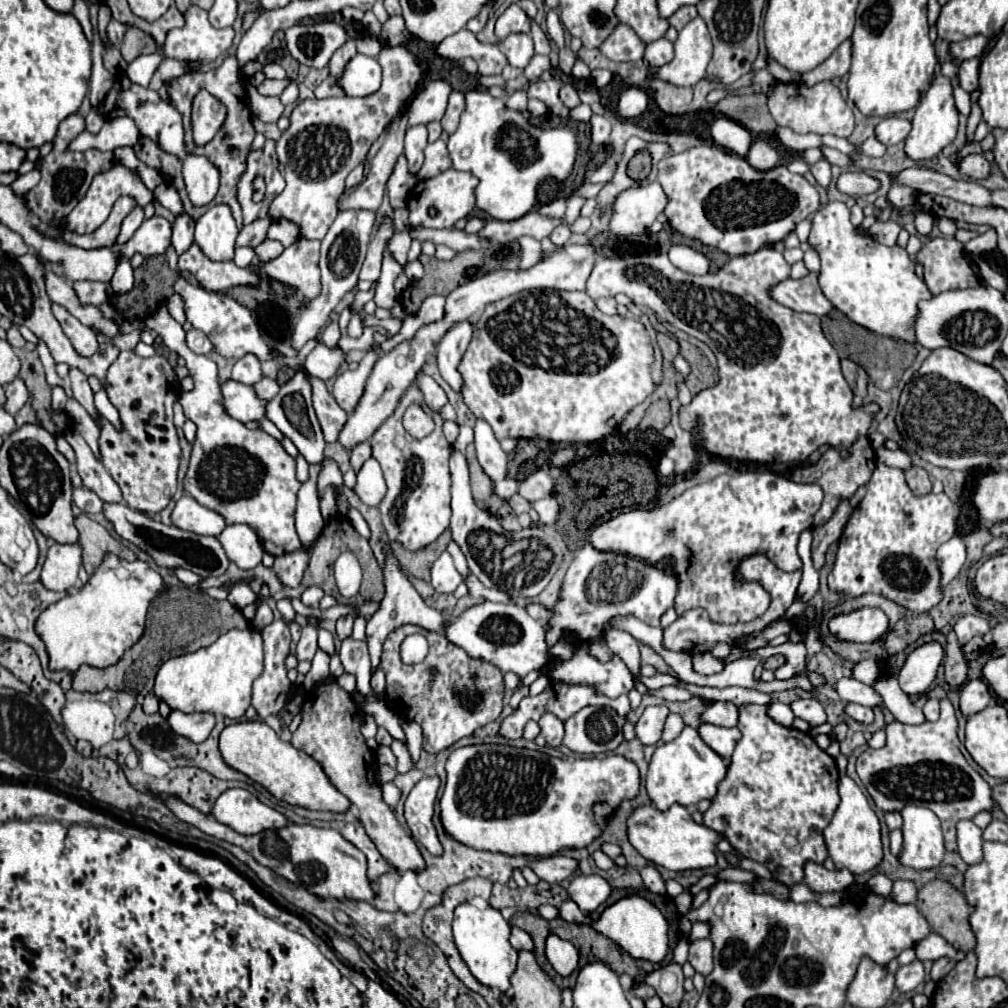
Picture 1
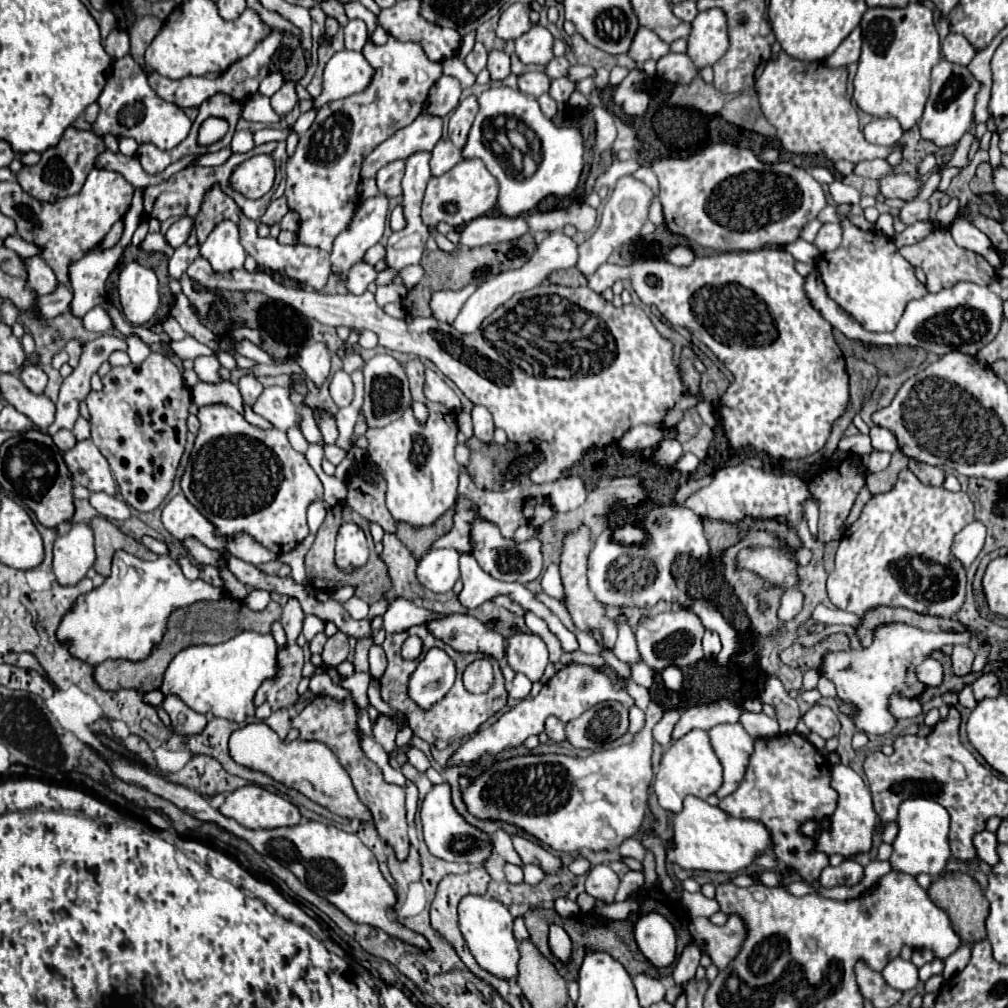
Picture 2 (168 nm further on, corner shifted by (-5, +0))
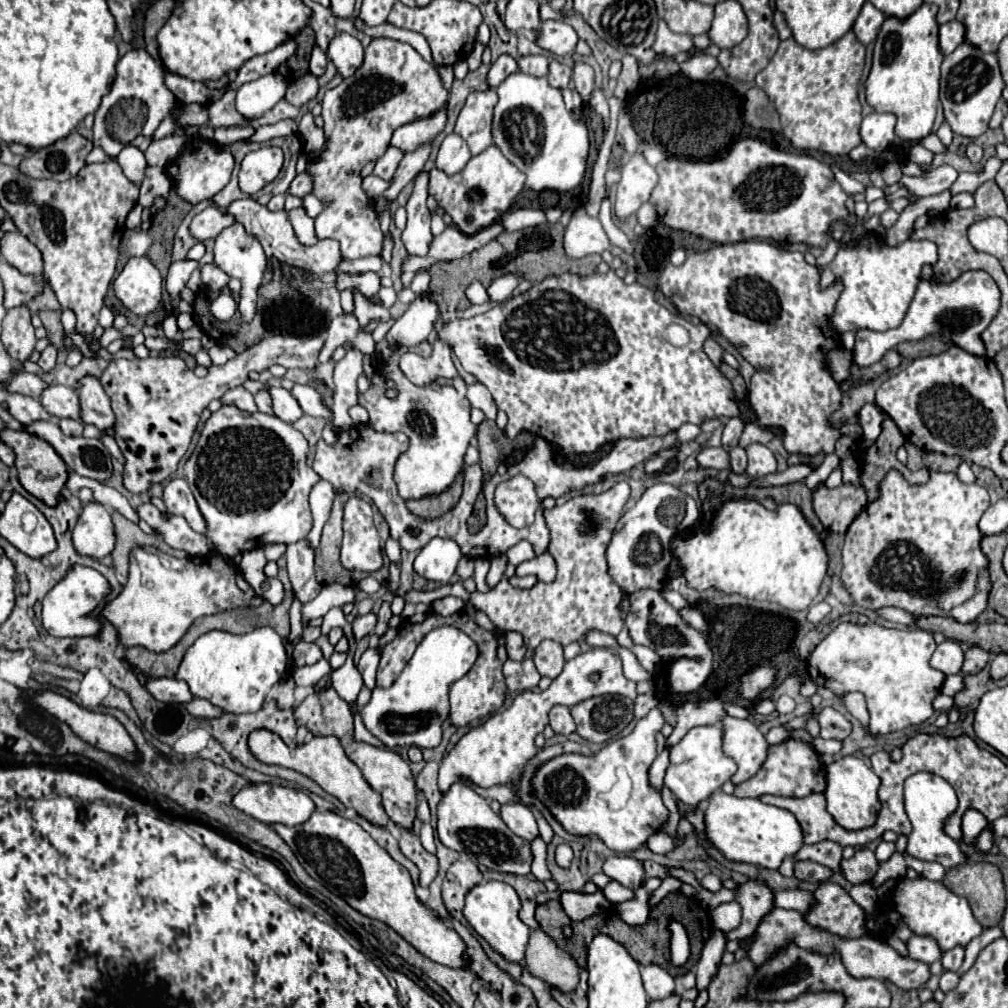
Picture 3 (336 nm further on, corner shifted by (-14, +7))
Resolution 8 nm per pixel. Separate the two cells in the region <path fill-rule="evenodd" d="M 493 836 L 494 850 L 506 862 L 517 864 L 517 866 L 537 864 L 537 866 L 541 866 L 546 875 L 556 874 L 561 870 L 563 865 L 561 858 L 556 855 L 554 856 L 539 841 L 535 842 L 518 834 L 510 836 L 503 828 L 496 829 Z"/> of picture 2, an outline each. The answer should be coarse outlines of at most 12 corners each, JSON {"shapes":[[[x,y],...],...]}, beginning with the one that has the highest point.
{"shapes":[[[503,828],[494,832],[494,850],[511,864],[523,866],[511,836]],[[511,836],[523,865],[537,864],[546,875],[561,870],[559,856],[524,836]]]}

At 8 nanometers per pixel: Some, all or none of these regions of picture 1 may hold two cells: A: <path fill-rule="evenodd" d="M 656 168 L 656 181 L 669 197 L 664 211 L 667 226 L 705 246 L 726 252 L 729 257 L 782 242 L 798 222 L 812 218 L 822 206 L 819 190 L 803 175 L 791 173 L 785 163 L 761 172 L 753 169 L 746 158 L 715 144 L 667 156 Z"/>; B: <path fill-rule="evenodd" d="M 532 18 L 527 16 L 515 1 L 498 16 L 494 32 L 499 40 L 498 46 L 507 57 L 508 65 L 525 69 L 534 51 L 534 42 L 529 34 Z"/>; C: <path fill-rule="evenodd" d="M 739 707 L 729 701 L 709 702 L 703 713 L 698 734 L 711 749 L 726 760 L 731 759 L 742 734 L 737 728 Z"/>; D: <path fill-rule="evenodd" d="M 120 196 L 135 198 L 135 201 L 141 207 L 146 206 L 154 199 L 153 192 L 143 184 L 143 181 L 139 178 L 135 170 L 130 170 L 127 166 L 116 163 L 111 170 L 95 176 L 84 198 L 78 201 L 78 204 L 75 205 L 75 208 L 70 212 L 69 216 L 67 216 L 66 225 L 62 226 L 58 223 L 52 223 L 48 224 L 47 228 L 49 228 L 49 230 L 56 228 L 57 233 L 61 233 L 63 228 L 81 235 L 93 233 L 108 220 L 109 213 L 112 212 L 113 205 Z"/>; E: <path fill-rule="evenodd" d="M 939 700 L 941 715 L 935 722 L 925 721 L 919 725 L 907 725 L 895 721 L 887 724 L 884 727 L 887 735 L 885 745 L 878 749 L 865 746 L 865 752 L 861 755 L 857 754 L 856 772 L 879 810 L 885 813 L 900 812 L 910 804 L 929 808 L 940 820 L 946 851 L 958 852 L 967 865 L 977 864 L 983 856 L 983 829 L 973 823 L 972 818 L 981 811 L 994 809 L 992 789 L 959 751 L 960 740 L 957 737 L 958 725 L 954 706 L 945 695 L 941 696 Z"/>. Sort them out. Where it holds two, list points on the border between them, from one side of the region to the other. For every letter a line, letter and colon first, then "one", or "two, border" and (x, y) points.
A: one
B: two, border (528, 33), (509, 33), (499, 41)
C: two, border (702, 723), (706, 721), (724, 727), (735, 727)
D: one
E: two, border (971, 819), (963, 818), (955, 825), (956, 851)

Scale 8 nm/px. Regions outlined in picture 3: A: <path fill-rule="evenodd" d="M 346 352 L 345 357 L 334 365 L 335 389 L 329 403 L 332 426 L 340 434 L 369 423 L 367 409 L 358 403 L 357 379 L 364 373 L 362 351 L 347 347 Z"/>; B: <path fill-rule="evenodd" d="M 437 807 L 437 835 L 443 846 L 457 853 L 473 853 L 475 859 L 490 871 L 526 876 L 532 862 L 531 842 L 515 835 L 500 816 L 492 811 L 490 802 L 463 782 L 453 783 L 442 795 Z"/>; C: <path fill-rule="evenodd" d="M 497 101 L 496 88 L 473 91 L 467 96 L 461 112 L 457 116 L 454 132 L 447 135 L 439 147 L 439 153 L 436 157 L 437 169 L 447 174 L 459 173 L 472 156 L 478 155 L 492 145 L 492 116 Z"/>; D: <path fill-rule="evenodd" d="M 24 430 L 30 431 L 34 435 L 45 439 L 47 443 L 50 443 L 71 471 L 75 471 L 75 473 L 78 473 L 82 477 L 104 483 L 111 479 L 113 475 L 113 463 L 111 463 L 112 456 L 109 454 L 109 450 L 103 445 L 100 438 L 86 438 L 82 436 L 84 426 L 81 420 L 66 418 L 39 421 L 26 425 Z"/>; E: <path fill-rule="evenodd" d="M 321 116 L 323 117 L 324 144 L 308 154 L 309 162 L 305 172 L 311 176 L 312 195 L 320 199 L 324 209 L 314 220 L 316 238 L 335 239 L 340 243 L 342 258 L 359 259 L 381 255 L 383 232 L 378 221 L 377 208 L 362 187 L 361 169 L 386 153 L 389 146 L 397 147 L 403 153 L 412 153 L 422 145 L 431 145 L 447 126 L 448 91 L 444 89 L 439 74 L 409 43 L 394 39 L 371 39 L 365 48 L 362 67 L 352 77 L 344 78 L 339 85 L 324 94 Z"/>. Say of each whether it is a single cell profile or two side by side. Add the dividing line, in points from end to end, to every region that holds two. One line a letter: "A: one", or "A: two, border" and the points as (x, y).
A: two, border (357, 403), (347, 411), (356, 427)
B: one
C: two, border (453, 132), (464, 140), (471, 156)
D: two, border (58, 420), (59, 429), (63, 433), (71, 436), (81, 436)
E: two, border (446, 102), (426, 116), (415, 118), (399, 126), (390, 137), (390, 145)

